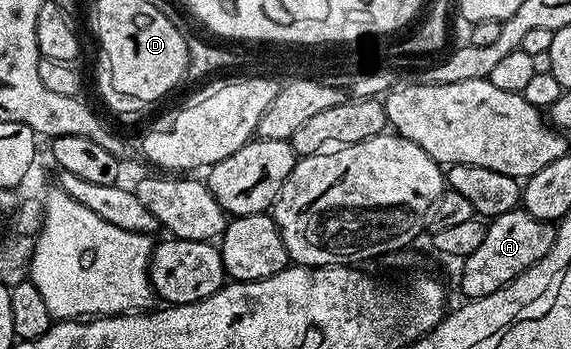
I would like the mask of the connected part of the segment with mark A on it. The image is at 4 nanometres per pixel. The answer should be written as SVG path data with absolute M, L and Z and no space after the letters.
M524 209L500 213L494 219L489 220L483 243L476 248L476 253L472 253L460 263L462 291L466 294L465 298L472 300L488 297L500 291L502 287L508 285L532 265L543 262L548 249L552 249L555 243L555 230L554 223L532 217L532 213Z

